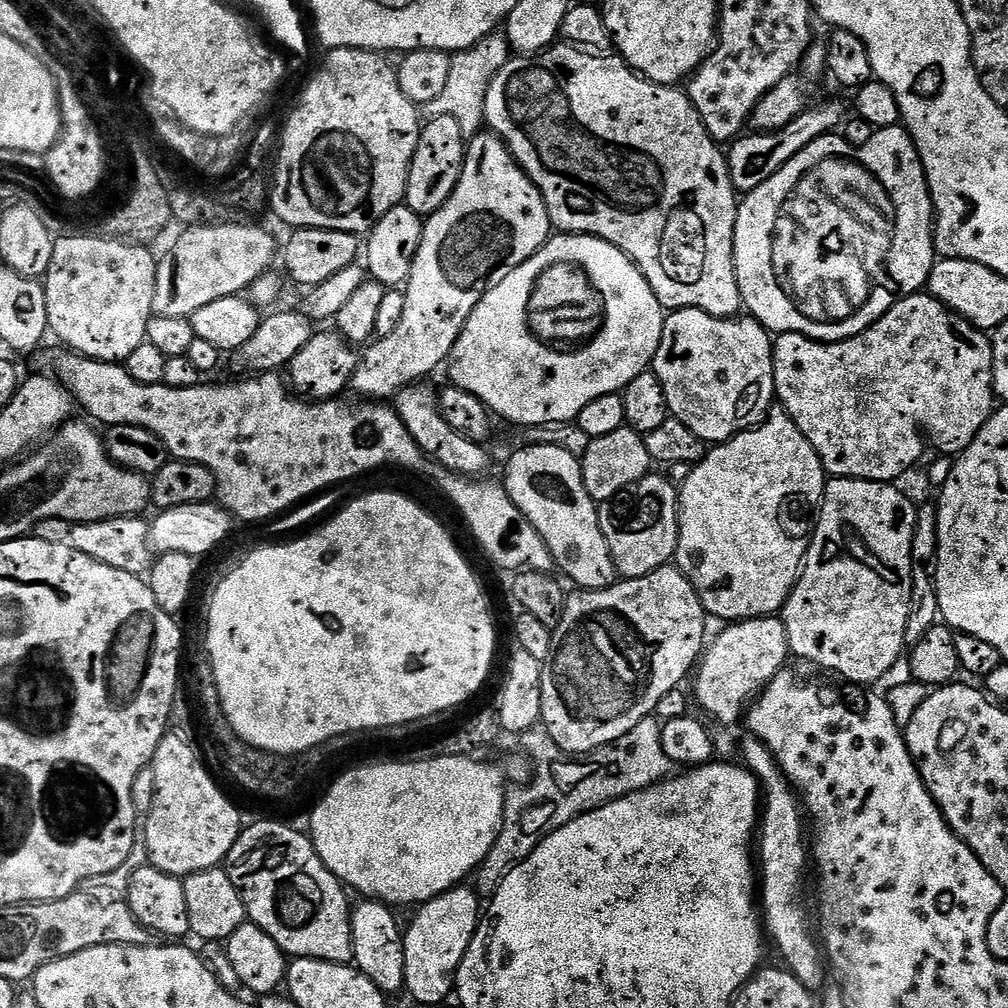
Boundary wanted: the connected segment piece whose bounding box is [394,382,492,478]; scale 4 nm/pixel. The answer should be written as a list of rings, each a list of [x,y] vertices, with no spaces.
[[[417,382],[402,389],[394,397],[394,407],[398,418],[402,418],[402,426],[410,430],[410,438],[418,442],[418,446],[433,465],[440,464],[436,466],[445,472],[455,472],[457,476],[469,478],[480,478],[487,473],[484,471],[492,464],[491,458],[488,457],[489,449],[485,445],[470,442],[470,438],[458,434],[458,430],[454,430],[450,422],[446,422],[446,418],[440,412],[437,389],[432,389],[428,382]]]

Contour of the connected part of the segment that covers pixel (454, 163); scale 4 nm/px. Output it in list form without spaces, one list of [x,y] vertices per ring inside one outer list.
[[[440,117],[425,123],[420,130],[420,141],[414,150],[414,158],[408,175],[406,203],[422,218],[433,216],[450,198],[464,165],[466,139],[454,118]]]

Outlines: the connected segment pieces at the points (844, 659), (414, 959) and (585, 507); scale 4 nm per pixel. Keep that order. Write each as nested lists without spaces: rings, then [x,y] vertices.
[[[832,478],[825,483],[824,499],[820,506],[818,519],[814,525],[812,540],[808,544],[808,555],[804,558],[804,566],[800,570],[800,578],[797,580],[794,590],[788,595],[788,601],[782,609],[782,619],[786,626],[786,638],[788,639],[788,651],[793,657],[800,660],[809,660],[828,672],[837,672],[845,676],[848,684],[861,686],[876,686],[880,679],[895,666],[900,660],[900,655],[905,655],[906,622],[910,618],[910,606],[912,605],[912,543],[914,542],[914,530],[916,529],[917,505],[911,504],[902,493],[896,489],[892,482],[878,480],[846,480]]]
[[[457,886],[429,900],[417,912],[412,929],[404,932],[406,992],[424,1004],[440,1004],[453,995],[456,972],[482,919],[482,900],[471,887]]]
[[[536,444],[533,448],[520,448],[509,458],[502,483],[514,506],[518,506],[518,510],[530,518],[530,526],[542,534],[542,542],[546,542],[550,550],[553,565],[557,569],[561,568],[577,584],[577,589],[608,588],[617,579],[618,573],[602,534],[597,501],[590,498],[584,485],[580,461],[581,457],[577,453],[575,456],[570,449],[560,444]]]

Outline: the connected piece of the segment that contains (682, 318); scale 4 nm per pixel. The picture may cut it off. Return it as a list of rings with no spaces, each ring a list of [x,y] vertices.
[[[697,308],[669,311],[664,317],[662,342],[658,342],[658,350],[650,368],[666,394],[671,419],[690,426],[690,430],[694,430],[700,440],[712,446],[723,444],[739,432],[763,424],[776,395],[773,343],[768,329],[751,318],[740,321],[740,318],[711,316]]]

